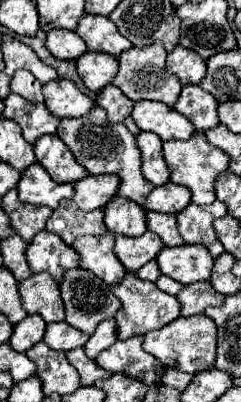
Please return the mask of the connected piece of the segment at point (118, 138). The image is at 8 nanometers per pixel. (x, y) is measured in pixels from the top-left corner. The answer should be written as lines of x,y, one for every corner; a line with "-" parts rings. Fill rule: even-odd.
95,107
89,115
75,117
75,119
63,119
59,123
57,135
63,139
63,143
73,151
75,159
91,173
91,175
103,175
113,173
121,177
119,193
121,197
127,197
139,205
145,203
145,197
153,189
153,183
149,183
141,173
141,151
135,143
135,137
129,133
129,129
123,123
111,125
105,117
105,111
101,107

